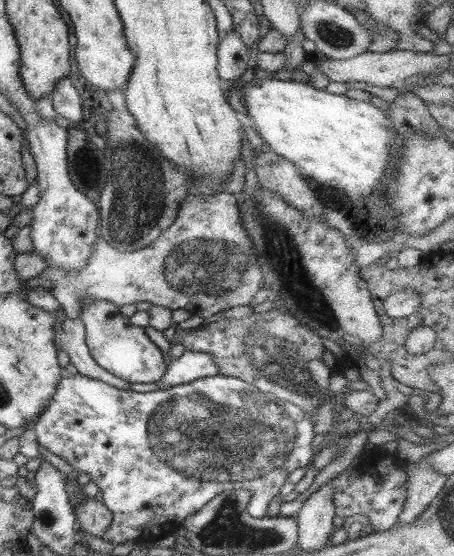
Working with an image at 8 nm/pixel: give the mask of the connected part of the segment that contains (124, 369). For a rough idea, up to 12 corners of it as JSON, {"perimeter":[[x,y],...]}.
{"perimeter":[[89,297],[79,319],[100,367],[154,383],[168,362],[120,307]]}

